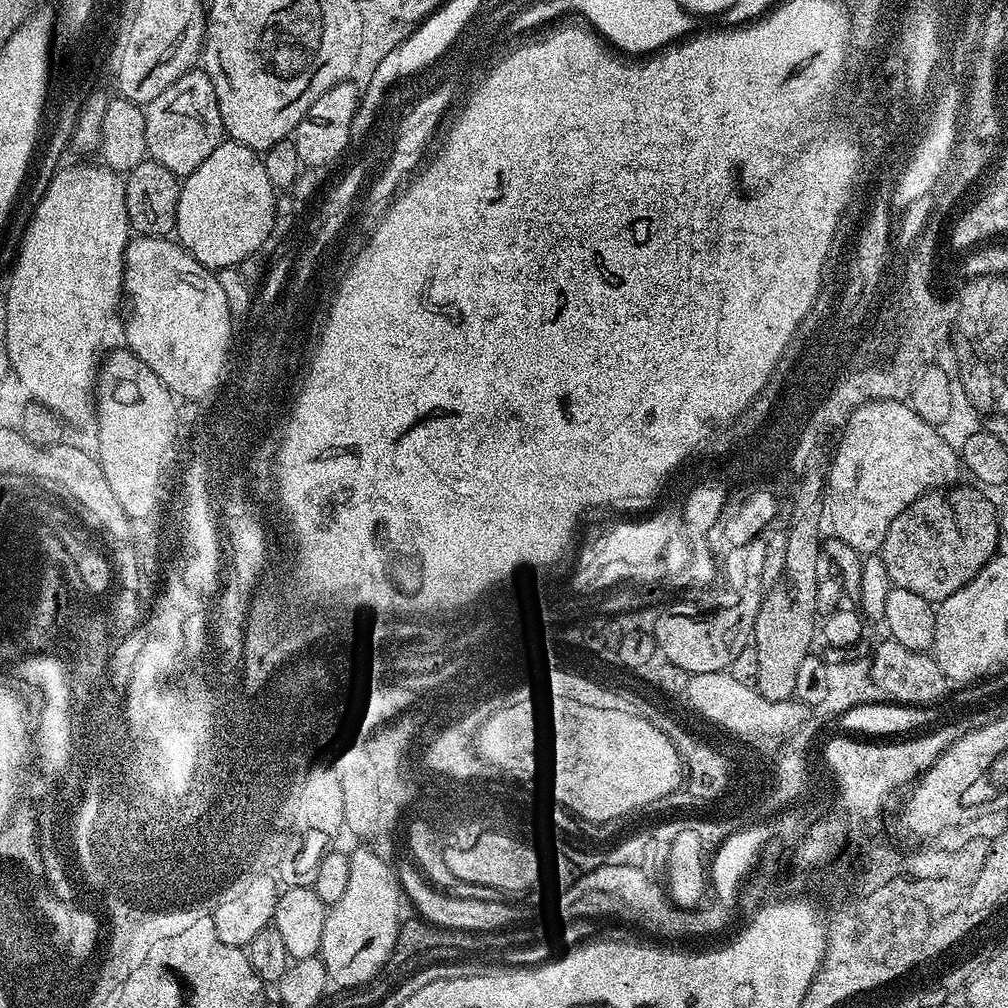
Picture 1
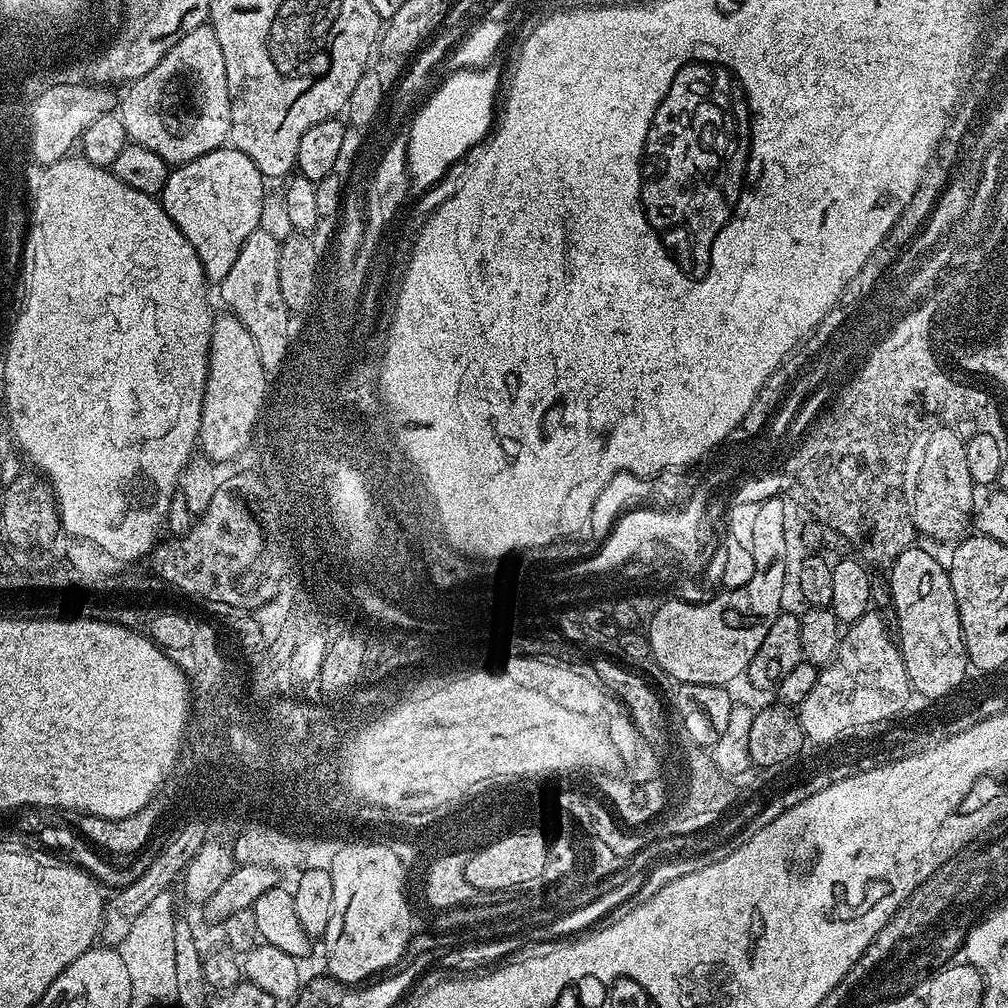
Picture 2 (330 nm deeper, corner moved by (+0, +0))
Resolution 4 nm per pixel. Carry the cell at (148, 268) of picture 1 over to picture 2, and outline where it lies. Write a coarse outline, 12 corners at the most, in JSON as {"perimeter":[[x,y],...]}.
{"perimeter":[[217,315],[198,448],[245,455],[260,407],[258,356],[240,319]]}

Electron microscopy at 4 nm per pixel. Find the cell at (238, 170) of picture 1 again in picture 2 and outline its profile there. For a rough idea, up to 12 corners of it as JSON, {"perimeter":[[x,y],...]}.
{"perimeter":[[234,146],[173,167],[166,214],[208,264],[238,259],[236,206],[266,177]]}

